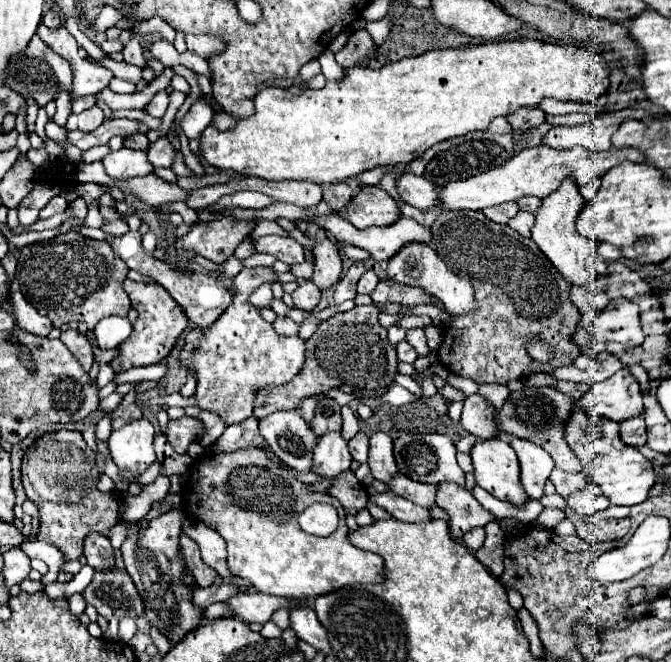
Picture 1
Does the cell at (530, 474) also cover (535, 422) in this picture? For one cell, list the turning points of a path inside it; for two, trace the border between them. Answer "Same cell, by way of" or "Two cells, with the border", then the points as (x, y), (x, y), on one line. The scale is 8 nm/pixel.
Two cells, with the border (509, 437), (522, 438), (523, 440), (533, 442), (537, 446), (541, 446), (543, 450), (546, 450), (551, 455), (555, 467)

